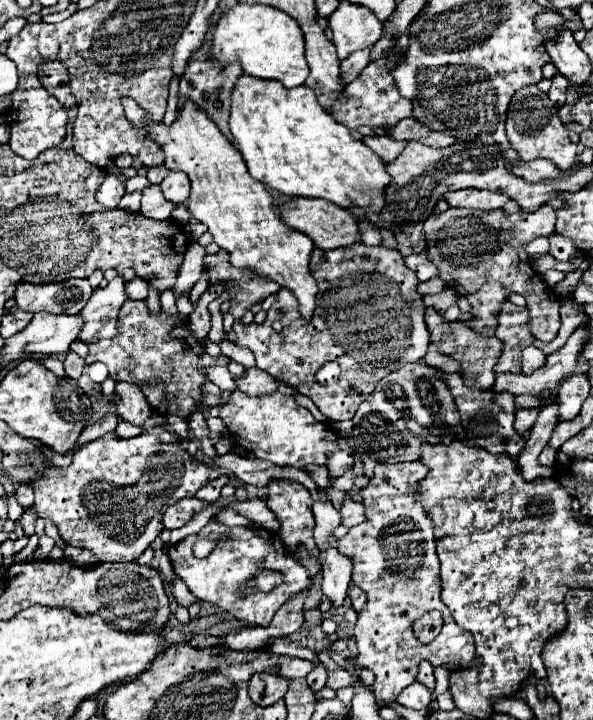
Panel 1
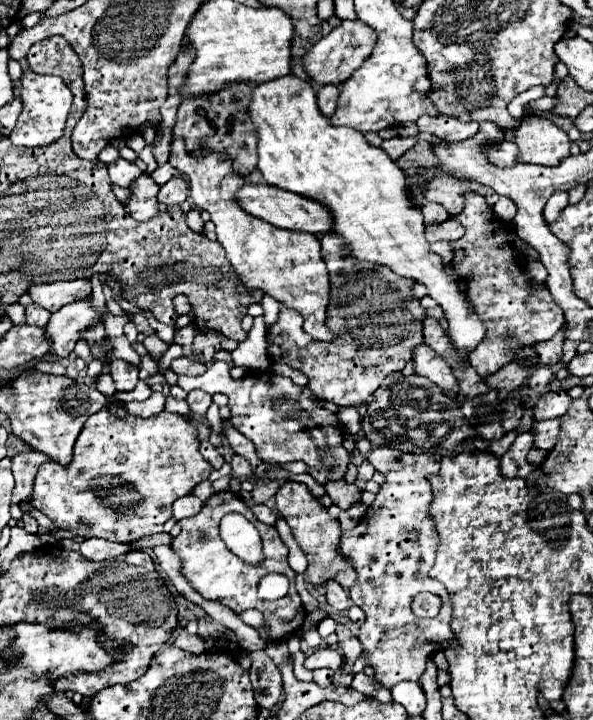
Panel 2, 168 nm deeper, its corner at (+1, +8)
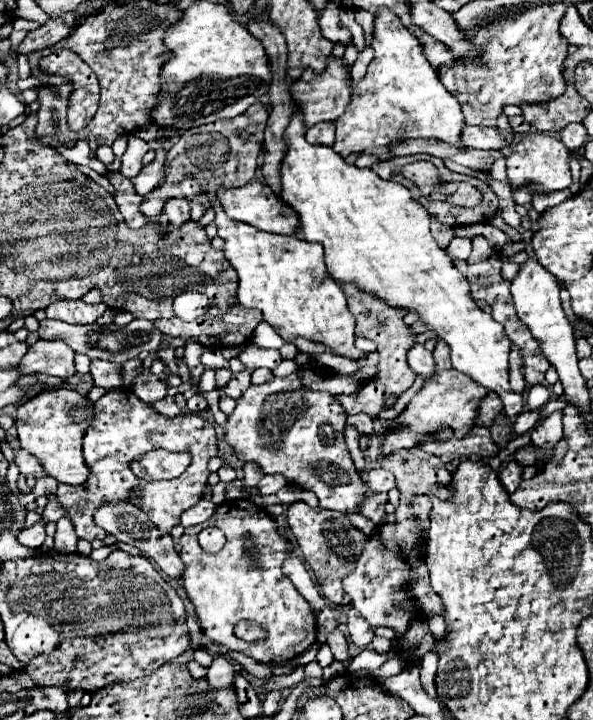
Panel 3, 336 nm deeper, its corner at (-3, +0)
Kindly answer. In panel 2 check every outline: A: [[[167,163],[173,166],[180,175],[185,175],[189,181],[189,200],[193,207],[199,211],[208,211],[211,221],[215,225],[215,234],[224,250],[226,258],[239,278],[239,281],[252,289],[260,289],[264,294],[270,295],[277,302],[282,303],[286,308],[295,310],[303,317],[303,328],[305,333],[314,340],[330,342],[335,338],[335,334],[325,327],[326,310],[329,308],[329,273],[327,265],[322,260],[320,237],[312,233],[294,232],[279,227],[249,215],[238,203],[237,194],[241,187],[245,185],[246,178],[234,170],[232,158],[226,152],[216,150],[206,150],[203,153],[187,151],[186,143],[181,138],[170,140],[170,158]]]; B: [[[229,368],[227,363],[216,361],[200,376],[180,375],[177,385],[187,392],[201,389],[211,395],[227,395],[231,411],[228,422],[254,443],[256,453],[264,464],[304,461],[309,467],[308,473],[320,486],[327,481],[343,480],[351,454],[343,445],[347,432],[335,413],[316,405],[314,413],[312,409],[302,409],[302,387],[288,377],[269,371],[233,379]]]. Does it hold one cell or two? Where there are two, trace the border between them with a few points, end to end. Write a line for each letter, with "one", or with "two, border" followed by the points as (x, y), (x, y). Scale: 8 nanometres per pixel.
A: one
B: one

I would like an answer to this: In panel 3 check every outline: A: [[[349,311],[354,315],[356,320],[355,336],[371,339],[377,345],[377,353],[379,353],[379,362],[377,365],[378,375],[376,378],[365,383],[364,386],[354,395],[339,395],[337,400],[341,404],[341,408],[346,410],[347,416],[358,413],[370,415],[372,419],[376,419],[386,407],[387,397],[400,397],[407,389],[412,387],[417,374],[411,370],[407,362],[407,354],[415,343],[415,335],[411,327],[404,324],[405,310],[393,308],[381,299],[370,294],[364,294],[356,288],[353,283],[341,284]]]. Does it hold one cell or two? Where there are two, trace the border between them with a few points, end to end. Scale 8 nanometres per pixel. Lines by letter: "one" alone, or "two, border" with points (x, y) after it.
A: one

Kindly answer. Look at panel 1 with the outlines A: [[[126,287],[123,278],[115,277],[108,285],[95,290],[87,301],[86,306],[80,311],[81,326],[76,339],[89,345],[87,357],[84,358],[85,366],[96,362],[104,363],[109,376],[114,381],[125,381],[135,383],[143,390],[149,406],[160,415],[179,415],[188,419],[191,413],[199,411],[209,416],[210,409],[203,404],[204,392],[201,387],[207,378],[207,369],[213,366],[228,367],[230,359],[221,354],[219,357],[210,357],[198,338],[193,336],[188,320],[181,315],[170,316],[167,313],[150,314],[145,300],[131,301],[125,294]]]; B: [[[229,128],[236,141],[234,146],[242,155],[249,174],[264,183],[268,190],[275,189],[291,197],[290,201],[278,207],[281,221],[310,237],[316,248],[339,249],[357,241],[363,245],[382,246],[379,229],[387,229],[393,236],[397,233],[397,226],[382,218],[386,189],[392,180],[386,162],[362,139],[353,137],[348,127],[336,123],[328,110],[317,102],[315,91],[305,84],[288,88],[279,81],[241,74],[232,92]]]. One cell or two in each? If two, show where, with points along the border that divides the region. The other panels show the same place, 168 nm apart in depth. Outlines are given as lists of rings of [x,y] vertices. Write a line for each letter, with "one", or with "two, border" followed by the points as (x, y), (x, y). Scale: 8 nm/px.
A: two, border (128, 300), (120, 307), (117, 313), (118, 332), (111, 338), (100, 339), (88, 344)
B: two, border (291, 198), (296, 195), (318, 197), (341, 206), (355, 219), (360, 240)

